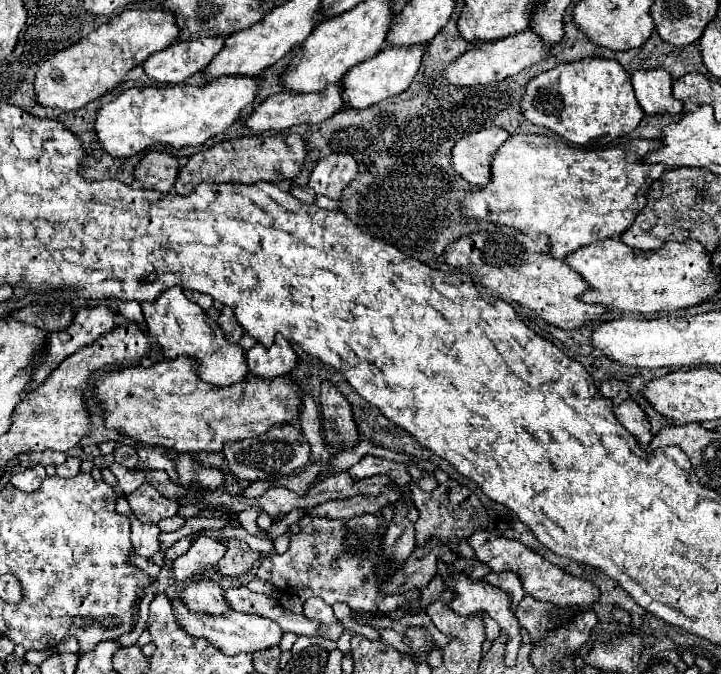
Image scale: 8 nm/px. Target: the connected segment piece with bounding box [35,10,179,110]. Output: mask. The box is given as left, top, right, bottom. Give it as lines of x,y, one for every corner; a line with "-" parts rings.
123,10
121,14
113,16
107,24
99,26
95,32
81,38
77,44
61,50
59,54
53,54
35,74
35,94
37,104
43,108
61,108
61,110
77,110
85,106
91,100
97,100
105,92
113,90
117,84
121,84
121,78
135,66
143,64
145,58
149,58
153,52
159,52
171,44
177,42
179,28
175,24
175,18
167,10

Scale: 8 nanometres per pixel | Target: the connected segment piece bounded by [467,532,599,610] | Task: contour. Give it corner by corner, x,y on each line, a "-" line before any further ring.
475,532
467,542
475,550
475,556
477,556
479,562
487,564
491,570
511,570
513,574
519,576
525,594
533,596
539,602
551,602
551,604
561,606
561,608
579,606
579,608
587,610
595,604
595,600
599,596
599,590
595,588
595,584
563,572
561,568
543,560
539,554
535,554
533,550
529,550
527,546
523,546
517,540
493,536
491,532

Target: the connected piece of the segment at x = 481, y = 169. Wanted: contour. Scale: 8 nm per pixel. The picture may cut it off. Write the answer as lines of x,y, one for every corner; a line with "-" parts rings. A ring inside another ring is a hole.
485,128
477,134
463,136
453,152
451,166
471,186
485,186
489,182
489,164
495,150
509,138
503,128

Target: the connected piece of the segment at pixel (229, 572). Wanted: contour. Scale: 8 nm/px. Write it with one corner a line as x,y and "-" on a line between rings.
221,540
227,550
225,550
225,556
217,562
217,572
221,576
239,576
239,574
245,574
249,572
257,560
261,558
259,552
253,552
243,540

